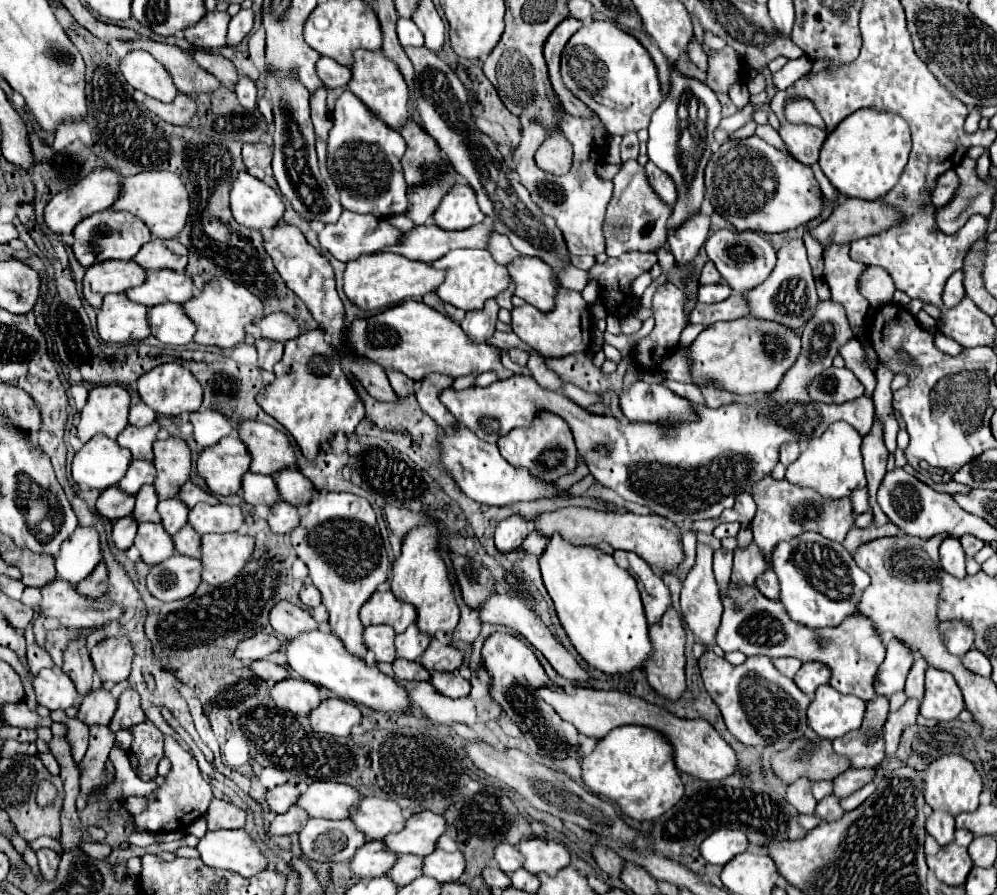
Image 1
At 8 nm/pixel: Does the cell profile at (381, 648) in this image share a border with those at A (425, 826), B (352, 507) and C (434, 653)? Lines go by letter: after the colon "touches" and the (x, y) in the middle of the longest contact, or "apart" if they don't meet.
A: apart
B: touches (363, 638)
C: apart

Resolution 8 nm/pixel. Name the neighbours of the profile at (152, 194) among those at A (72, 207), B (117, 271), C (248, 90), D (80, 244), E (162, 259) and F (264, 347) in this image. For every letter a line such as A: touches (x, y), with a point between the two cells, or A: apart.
A: touches (118, 193)
B: apart
C: apart
D: touches (136, 216)
E: touches (161, 238)
F: apart

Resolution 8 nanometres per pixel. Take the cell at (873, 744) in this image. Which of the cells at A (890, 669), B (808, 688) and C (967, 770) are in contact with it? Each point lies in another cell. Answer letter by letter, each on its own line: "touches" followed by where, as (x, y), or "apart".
A: touches (883, 695)
B: apart
C: apart

